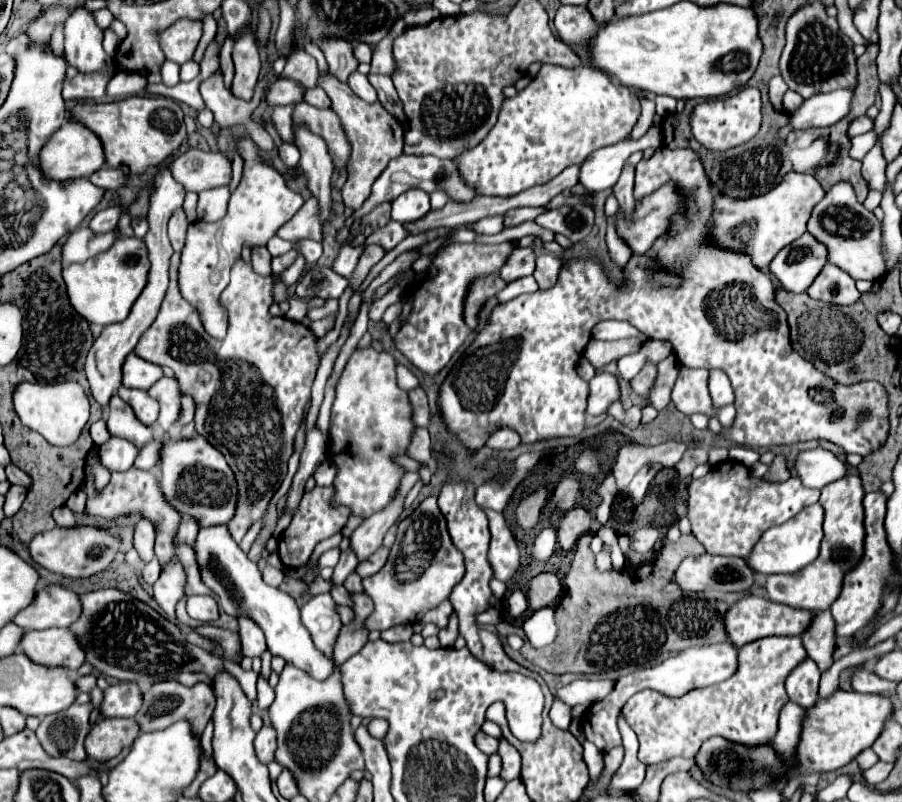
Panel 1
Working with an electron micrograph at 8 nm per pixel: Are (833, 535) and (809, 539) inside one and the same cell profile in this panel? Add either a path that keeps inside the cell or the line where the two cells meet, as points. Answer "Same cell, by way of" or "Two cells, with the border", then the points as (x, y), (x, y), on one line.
Two cells, with the border (805, 567), (808, 567), (808, 564), (814, 562), (814, 560), (818, 558), (820, 553), (821, 543), (823, 542), (823, 521), (825, 518), (824, 509)

